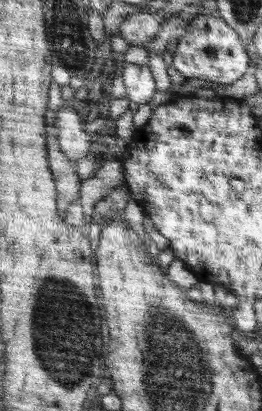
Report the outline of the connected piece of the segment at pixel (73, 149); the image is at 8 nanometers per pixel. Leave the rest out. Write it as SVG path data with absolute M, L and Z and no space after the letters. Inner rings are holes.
M63 103L56 118L58 130L58 142L62 146L63 154L73 164L77 172L77 160L84 159L95 136L84 131L84 118L80 114Z

